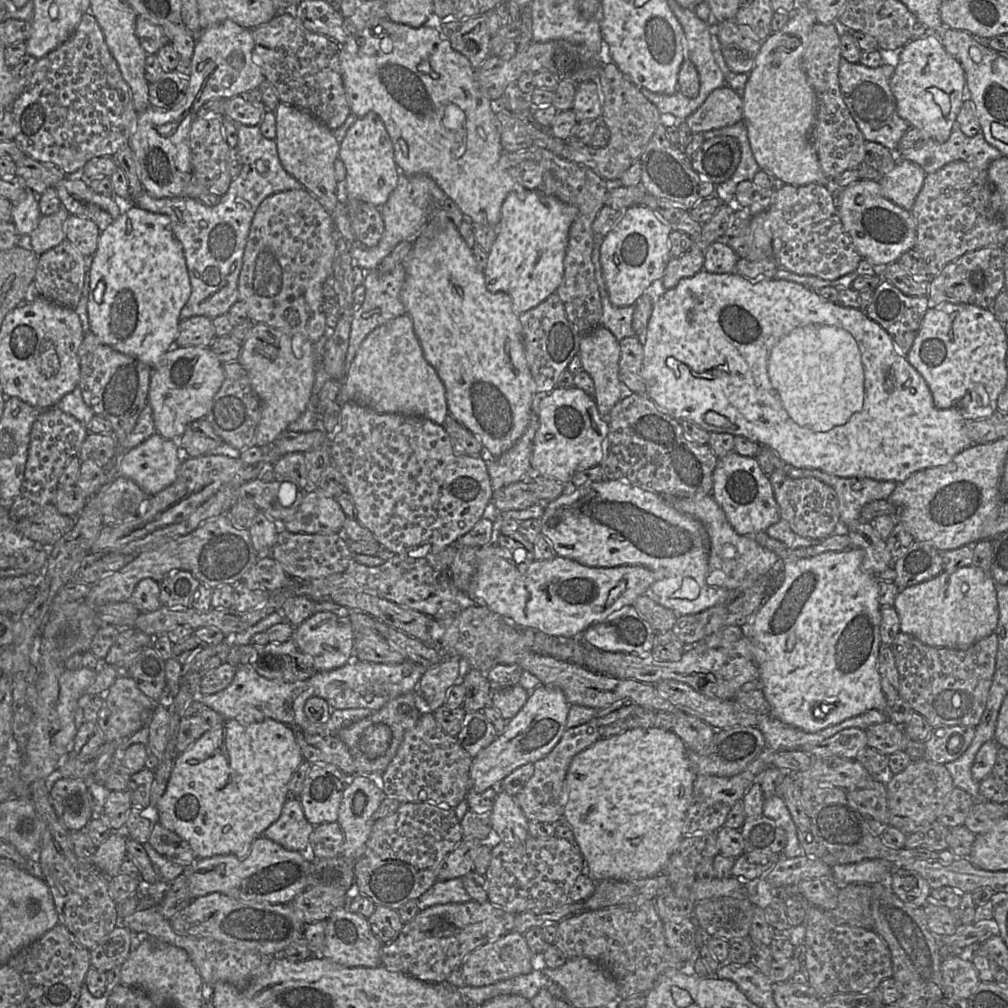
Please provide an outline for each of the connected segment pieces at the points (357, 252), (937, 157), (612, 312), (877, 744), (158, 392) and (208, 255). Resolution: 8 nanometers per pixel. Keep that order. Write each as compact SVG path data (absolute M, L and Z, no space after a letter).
M400 173L396 188L390 194L386 203L379 208L383 222L384 233L379 243L374 247L366 247L358 241L350 247L350 255L356 266L364 271L378 269L381 261L388 256L393 249L404 240L413 238L427 224L430 214L435 207L441 207L441 203L447 198L445 192L437 183L426 174L407 176Z
M955 122L946 142L939 143L930 138L919 149L907 149L896 153L896 162L898 160L914 162L928 175L959 160L973 164L981 171L987 171L989 164L1001 157L1003 154L990 145L981 132L973 137L967 137Z
M594 233L592 251L592 262L594 264L603 309L600 325L608 329L615 338L620 341L624 338L636 335L632 327L634 305L629 307L617 307L610 301L600 262L600 248L604 238L605 236L595 235Z
M889 720L881 724L871 725L865 729L865 732L867 746L886 755L905 751L910 740L904 728Z
M188 346L169 349L150 377L148 404L153 411L157 432L164 438L179 440L190 423L206 417L223 381L223 363L210 347Z
M233 122L233 124L238 134L235 148L241 157L242 169L240 174L232 179L227 192L220 197L217 205L208 207L189 197L157 199L151 197L145 190L137 199L130 200L131 204L143 210L169 216L174 235L182 245L191 284L191 295L181 310L181 320L193 316L206 316L214 319L217 316L228 314L230 307L239 300L238 280L243 264L244 249L256 210L265 198L274 193L303 188L302 184L282 166L276 140L264 137L259 125L246 126L239 122Z

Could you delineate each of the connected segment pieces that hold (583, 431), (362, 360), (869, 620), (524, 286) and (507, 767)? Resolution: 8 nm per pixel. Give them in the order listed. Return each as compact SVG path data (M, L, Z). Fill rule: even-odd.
M577 387L554 388L539 402L539 428L531 456L533 475L570 485L577 473L603 461L608 427L608 419L600 416L593 397Z
M404 314L375 328L361 343L345 377L336 401L340 404L355 402L378 413L396 413L424 417L443 425L448 415L445 387L435 369L426 361L413 322Z
M765 531L753 536L761 546L775 553L782 564L782 579L777 589L760 606L749 623L749 638L752 641L752 654L755 657L760 671L760 679L763 683L764 696L770 706L770 715L785 724L799 728L807 733L815 733L829 726L843 722L846 719L861 715L870 709L885 712L887 698L882 688L878 672L878 654L880 641L880 604L878 602L878 581L875 574L865 572L862 568L862 560L865 552L861 548L848 548L844 551L826 551L812 557L790 557L791 550L782 542L771 538Z
M517 184L502 204L497 237L484 269L487 289L509 294L519 315L555 294L565 275L568 235L577 214L576 206Z
M542 684L529 691L525 705L507 721L504 731L473 758L470 771L471 788L481 793L491 787L497 787L518 767L535 763L551 752L566 730L570 706L564 693L556 687Z

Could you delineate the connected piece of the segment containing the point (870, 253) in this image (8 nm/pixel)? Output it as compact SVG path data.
M860 179L841 189L837 196L837 211L843 228L862 259L872 266L896 262L916 242L916 222L907 211L883 196L878 181Z

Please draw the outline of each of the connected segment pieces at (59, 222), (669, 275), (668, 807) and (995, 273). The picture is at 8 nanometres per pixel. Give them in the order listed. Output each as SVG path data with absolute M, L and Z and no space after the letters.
M60 208L52 215L42 216L25 243L38 256L56 247L65 239L63 224L69 215L64 208Z
M698 248L689 251L677 258L671 258L667 264L662 283L664 288L675 287L682 278L696 275L704 268L704 252Z
M650 727L647 729L628 729L622 734L600 738L593 745L578 753L571 761L565 779L566 804L564 820L571 827L576 843L585 862L585 873L594 882L604 880L632 881L649 878L661 873L672 852L684 838L683 826L691 801L693 784L697 774L688 757L689 749L672 730Z
M988 246L968 252L947 264L929 282L929 307L945 303L971 304L991 310L992 303L1004 289L1004 267L1001 246Z

